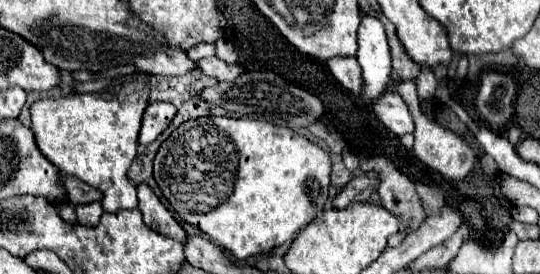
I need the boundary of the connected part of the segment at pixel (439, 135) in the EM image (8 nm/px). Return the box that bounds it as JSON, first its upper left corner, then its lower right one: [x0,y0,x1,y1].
[387,81,477,179]

